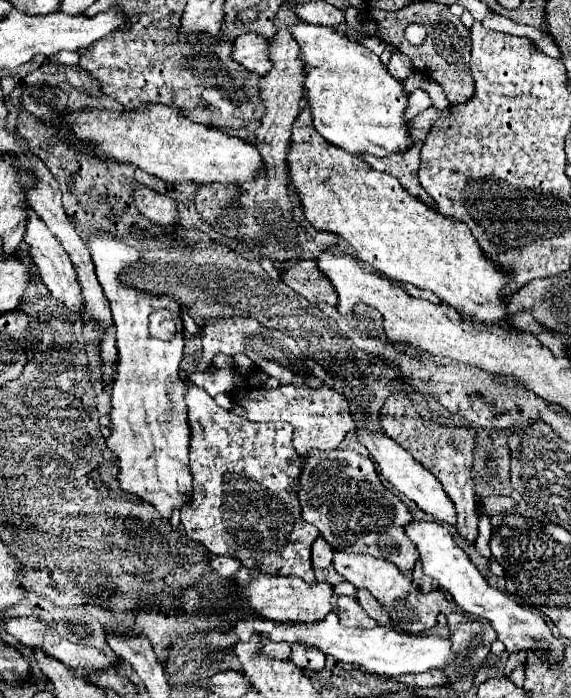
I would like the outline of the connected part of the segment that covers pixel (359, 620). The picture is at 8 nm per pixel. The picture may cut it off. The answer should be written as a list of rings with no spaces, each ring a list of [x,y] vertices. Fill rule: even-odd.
[[[339,595],[337,597],[337,613],[343,627],[373,627],[377,625],[355,601],[355,597]]]

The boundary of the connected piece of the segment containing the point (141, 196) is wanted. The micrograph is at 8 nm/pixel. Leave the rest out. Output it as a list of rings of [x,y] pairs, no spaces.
[[[137,185],[133,199],[143,215],[147,215],[149,219],[153,219],[155,223],[159,223],[163,227],[169,227],[171,223],[179,221],[177,219],[177,201],[173,201],[167,195],[161,195],[153,189],[145,189],[145,187]]]

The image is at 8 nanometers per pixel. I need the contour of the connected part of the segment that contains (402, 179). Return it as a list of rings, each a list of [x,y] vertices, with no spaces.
[[[417,141],[413,149],[405,153],[393,153],[393,157],[369,157],[365,155],[363,159],[379,171],[387,171],[389,175],[397,177],[399,183],[419,201],[427,203],[431,209],[435,209],[435,201],[421,189],[421,183],[417,181],[417,169],[419,169],[419,151],[421,151],[423,141]]]

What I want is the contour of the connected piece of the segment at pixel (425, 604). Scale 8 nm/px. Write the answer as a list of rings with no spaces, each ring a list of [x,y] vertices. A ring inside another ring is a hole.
[[[335,551],[333,565],[341,577],[345,577],[355,587],[369,589],[371,595],[381,605],[385,605],[385,611],[391,613],[389,617],[393,621],[393,629],[397,629],[399,633],[401,631],[403,633],[427,633],[429,629],[435,627],[439,613],[449,615],[449,613],[459,611],[459,607],[453,601],[449,601],[445,597],[445,593],[441,593],[441,591],[429,591],[427,595],[421,593],[421,589],[417,589],[405,573],[401,573],[393,563],[389,563],[385,559],[375,559],[371,555]]]

